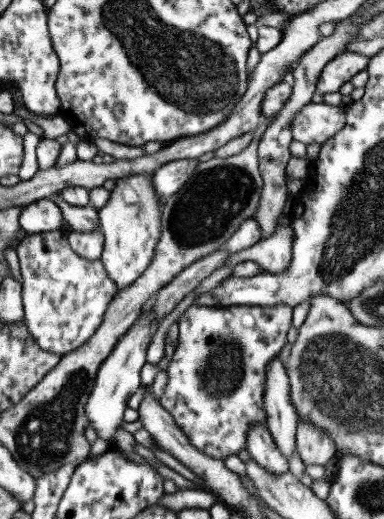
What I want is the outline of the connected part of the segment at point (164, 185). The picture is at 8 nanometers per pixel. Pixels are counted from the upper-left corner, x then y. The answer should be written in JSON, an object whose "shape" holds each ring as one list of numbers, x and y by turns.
{"shape":[[177,159,177,161,169,161,160,166,151,176,151,185,155,189,157,201,164,203,170,195,173,195,185,181,191,172,197,166,197,159]]}

